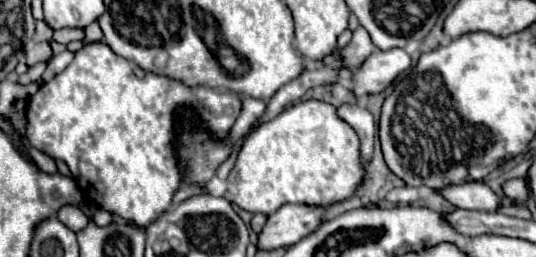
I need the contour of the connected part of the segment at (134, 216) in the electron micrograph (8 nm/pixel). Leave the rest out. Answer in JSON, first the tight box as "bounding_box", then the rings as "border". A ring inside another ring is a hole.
{"bounding_box":[25,43,241,227],"border":[[[93,43],[77,51],[75,59],[67,65],[65,71],[43,83],[37,93],[29,97],[29,105],[25,109],[25,135],[35,149],[67,163],[87,201],[101,205],[109,213],[115,213],[127,221],[147,227],[163,211],[169,209],[173,193],[181,187],[177,157],[171,149],[171,139],[175,137],[173,111],[181,103],[193,105],[199,111],[201,119],[207,121],[213,137],[219,139],[229,133],[233,121],[241,111],[241,101],[235,93],[217,93],[205,85],[189,87],[183,81],[153,73],[137,77],[131,63],[113,53],[109,45]]]}

